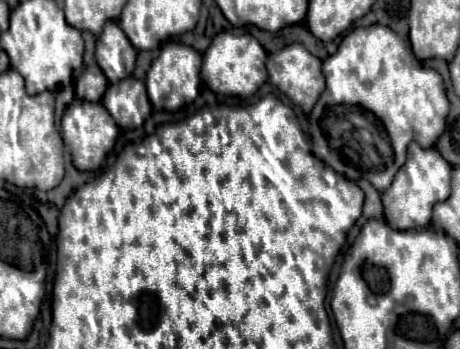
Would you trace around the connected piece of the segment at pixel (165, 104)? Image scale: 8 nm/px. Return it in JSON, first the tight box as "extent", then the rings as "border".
{"extent":[146,42,202,110],"border":[[[170,42],[162,48],[160,56],[152,60],[152,66],[146,74],[146,88],[148,98],[156,110],[178,110],[184,104],[190,104],[198,96],[200,88],[200,66],[202,66],[202,54],[196,52],[190,46]]]}

